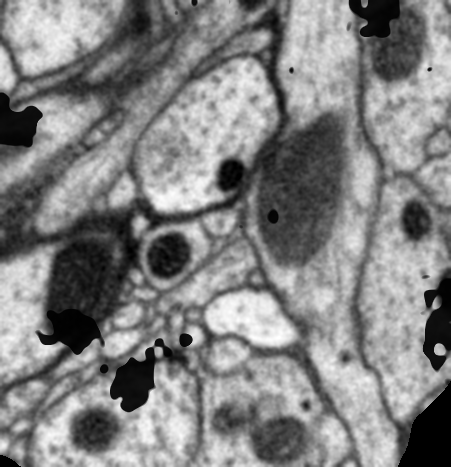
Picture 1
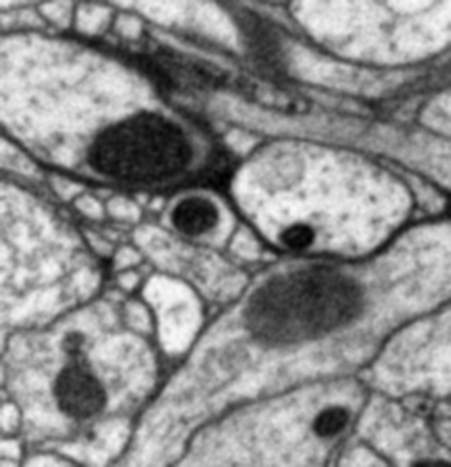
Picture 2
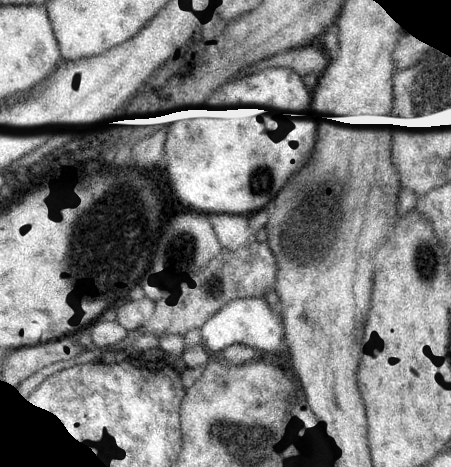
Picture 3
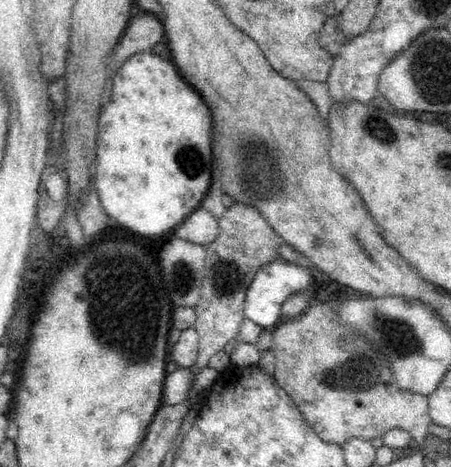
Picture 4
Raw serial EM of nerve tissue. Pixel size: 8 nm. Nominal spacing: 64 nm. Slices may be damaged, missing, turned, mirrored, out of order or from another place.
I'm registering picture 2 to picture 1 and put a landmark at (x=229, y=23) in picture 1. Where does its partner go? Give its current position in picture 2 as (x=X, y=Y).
(x=430, y=165)

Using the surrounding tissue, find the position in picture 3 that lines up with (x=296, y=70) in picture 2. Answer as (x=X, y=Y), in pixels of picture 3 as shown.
(x=120, y=87)

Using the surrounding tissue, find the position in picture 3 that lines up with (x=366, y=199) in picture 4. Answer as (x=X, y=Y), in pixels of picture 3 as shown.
(x=368, y=323)

